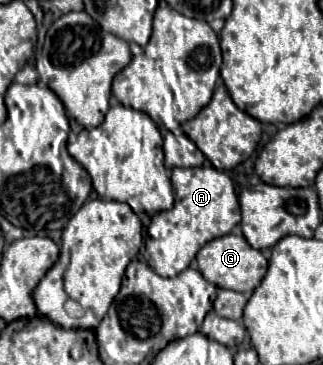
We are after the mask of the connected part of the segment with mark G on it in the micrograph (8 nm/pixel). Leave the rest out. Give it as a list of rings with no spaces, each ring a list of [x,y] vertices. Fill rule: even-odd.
[[[227,234],[227,236],[207,242],[197,252],[197,266],[199,266],[199,272],[217,288],[237,290],[245,296],[249,296],[253,292],[253,288],[257,288],[257,284],[261,284],[261,280],[267,272],[267,260],[263,258],[263,254],[259,250],[251,248],[243,236],[235,236],[235,234]]]

